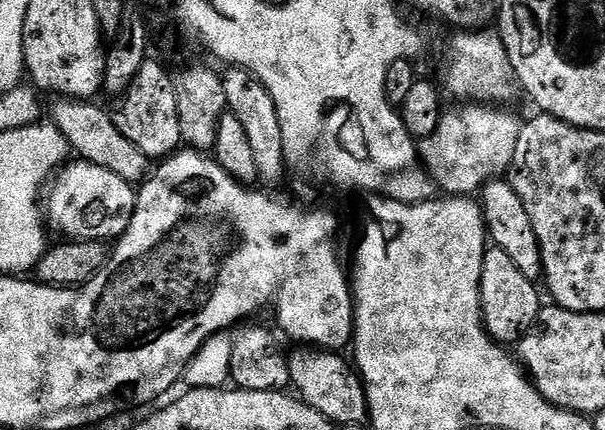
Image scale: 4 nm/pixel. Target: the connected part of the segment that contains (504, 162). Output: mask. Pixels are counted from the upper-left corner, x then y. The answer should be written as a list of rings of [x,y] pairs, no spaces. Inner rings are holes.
[[[462,104],[459,110],[448,109],[438,127],[417,143],[418,155],[430,173],[435,187],[446,196],[474,196],[487,182],[501,179],[516,156],[522,122],[514,114],[490,104]]]

